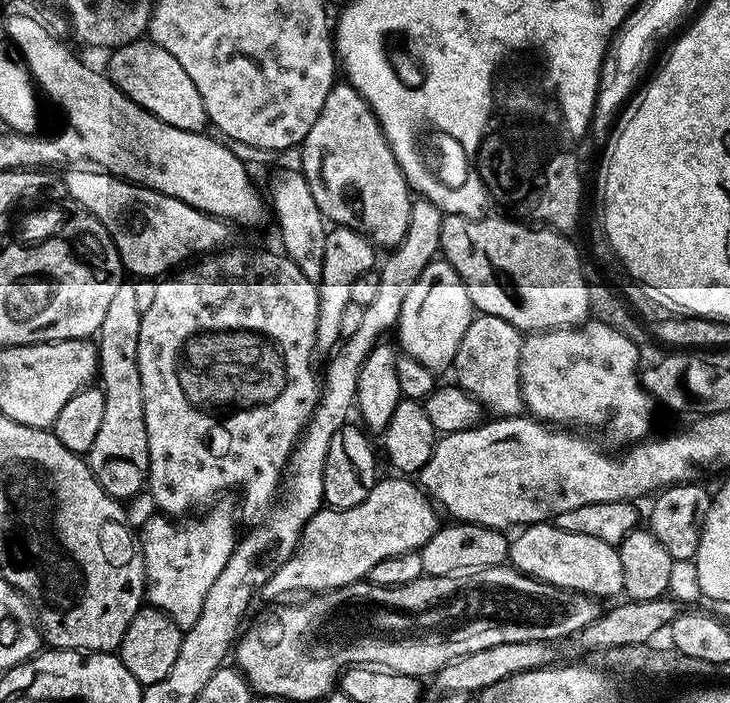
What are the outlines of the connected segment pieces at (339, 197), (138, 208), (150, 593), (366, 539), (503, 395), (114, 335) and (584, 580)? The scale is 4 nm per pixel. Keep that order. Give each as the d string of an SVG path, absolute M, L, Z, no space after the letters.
M337 82L332 85L332 93L326 98L326 106L322 106L318 122L310 126L310 134L306 134L299 152L299 167L310 186L310 194L314 194L314 202L318 202L318 210L322 210L325 221L361 232L380 250L392 250L402 242L410 222L414 196L404 181L404 173L401 172L382 134L380 123L372 113L372 107L362 98L362 94L358 94L358 90L354 90L352 84Z
M72 166L65 172L68 173L63 173L62 179L68 191L67 199L81 204L87 215L104 223L120 251L121 264L131 275L133 272L133 277L163 277L185 262L215 253L229 243L230 228L225 221L207 216L194 206L186 206L186 202L178 198L143 188L92 166Z
M224 503L211 505L207 511L195 518L175 520L157 514L142 529L147 603L159 612L166 613L182 630L187 630L194 626L194 622L198 622L198 614L202 614L202 601L218 574L222 574L238 543L237 513L233 505L231 508Z
M400 474L391 475L385 480L384 477L377 479L374 490L370 490L366 502L358 502L358 506L349 508L324 506L319 512L315 512L302 530L294 554L290 554L285 564L278 566L278 570L274 570L274 574L264 583L262 596L268 600L276 600L272 602L280 602L285 598L299 597L296 596L299 592L323 594L344 588L347 584L359 584L367 578L374 566L378 566L378 562L386 562L386 558L394 558L398 554L419 552L422 546L426 546L426 542L430 542L430 538L434 538L434 534L442 527L441 513L432 497L415 479L405 478Z
M483 314L473 315L470 326L462 338L462 346L458 346L458 369L460 368L460 377L458 383L461 388L474 397L480 403L481 409L493 417L501 418L504 416L519 416L525 411L524 395L520 389L520 359L524 349L525 337L519 328L510 326L506 318L494 318Z
M134 283L118 286L110 307L102 318L102 326L95 341L100 355L98 380L104 389L105 408L102 410L102 427L94 446L86 453L88 468L94 478L110 494L121 502L145 491L148 482L148 439L146 438L146 414L142 406L142 374L138 374L138 330L140 312L134 295Z
M552 522L529 524L521 532L524 533L517 540L509 543L508 560L522 574L593 598L619 597L623 593L622 558L617 545L602 542L602 538L590 538L590 534L562 530Z

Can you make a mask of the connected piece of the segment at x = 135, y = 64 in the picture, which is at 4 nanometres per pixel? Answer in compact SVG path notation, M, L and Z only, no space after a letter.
M141 38L111 49L109 56L112 57L106 67L108 79L135 104L162 118L162 122L178 126L178 130L204 132L209 127L206 106L202 106L202 94L198 94L198 86L190 82L190 74L182 70L174 54L162 50L162 46L155 44L151 38Z

